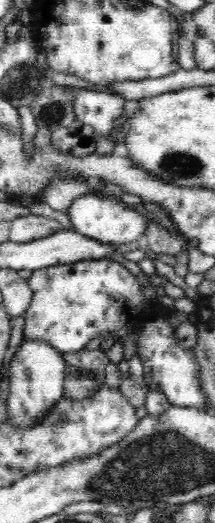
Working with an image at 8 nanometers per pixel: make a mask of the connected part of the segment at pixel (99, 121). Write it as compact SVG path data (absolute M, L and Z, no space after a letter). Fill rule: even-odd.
M78 90L73 91L73 109L76 119L89 123L97 135L109 133L117 119L125 111L125 99L115 93L101 91Z

